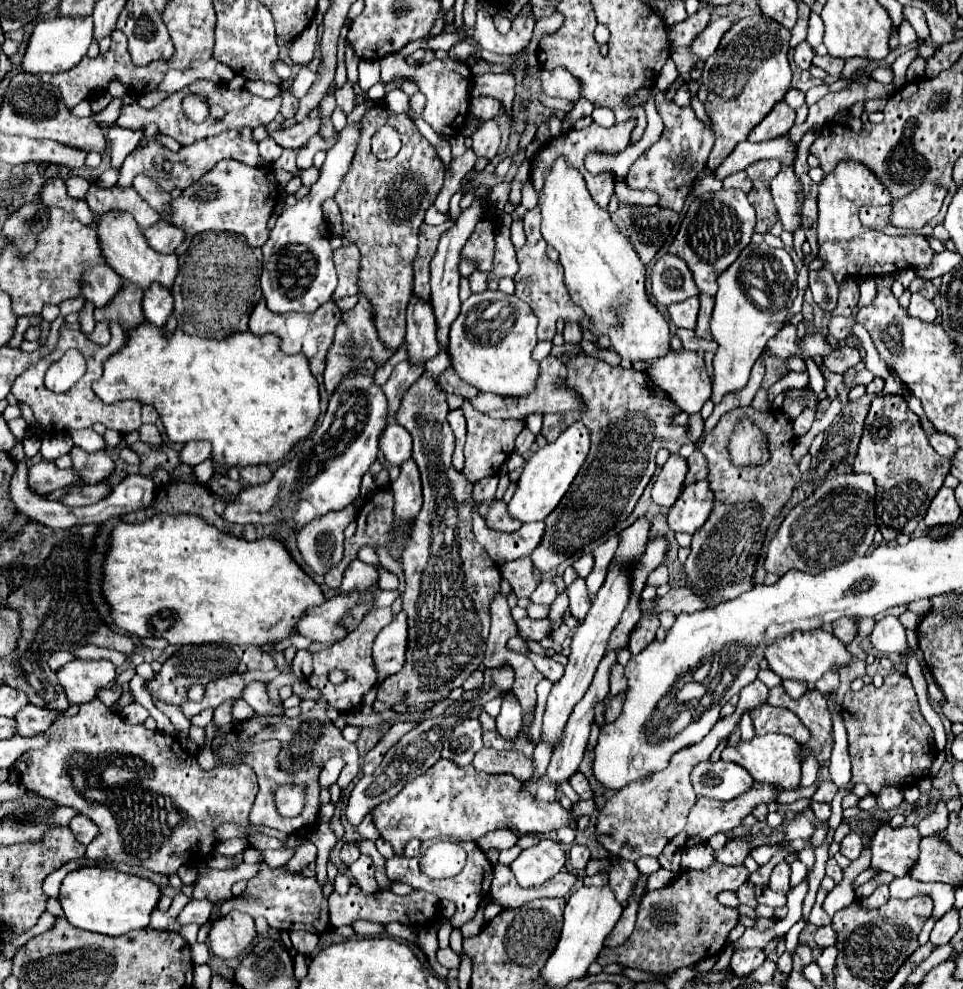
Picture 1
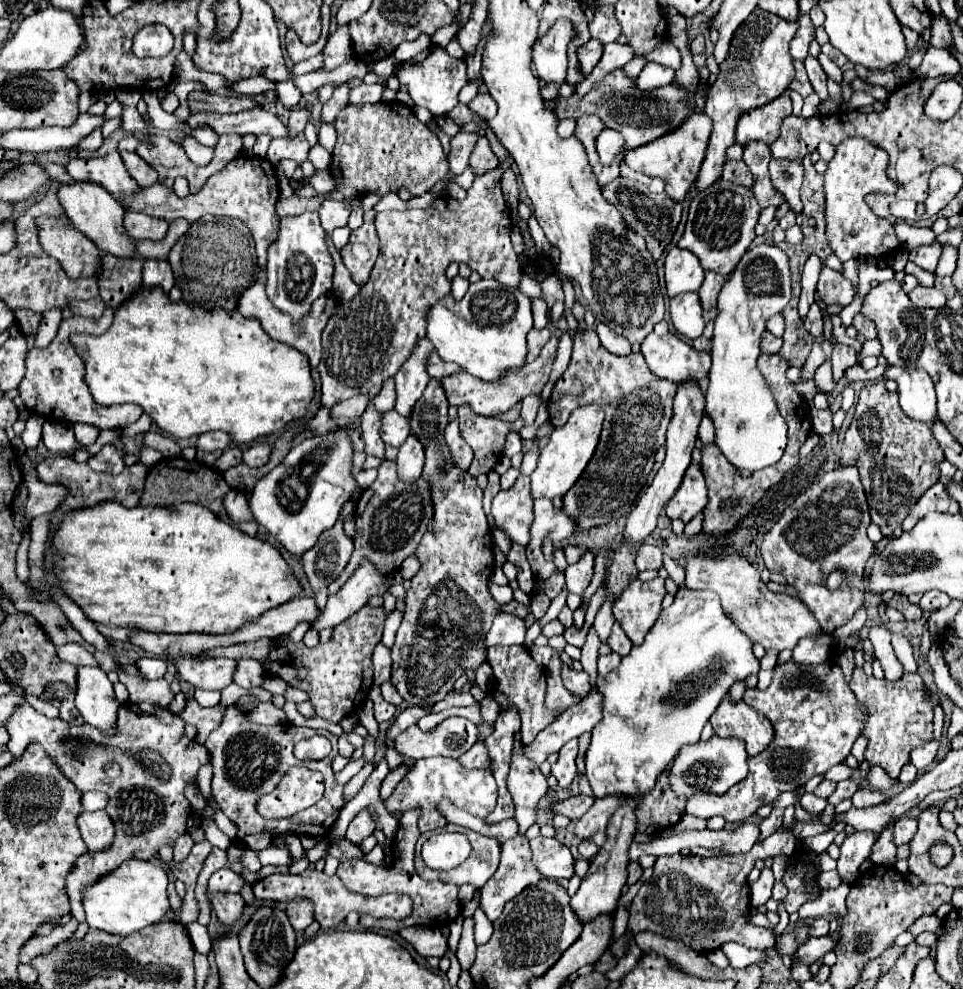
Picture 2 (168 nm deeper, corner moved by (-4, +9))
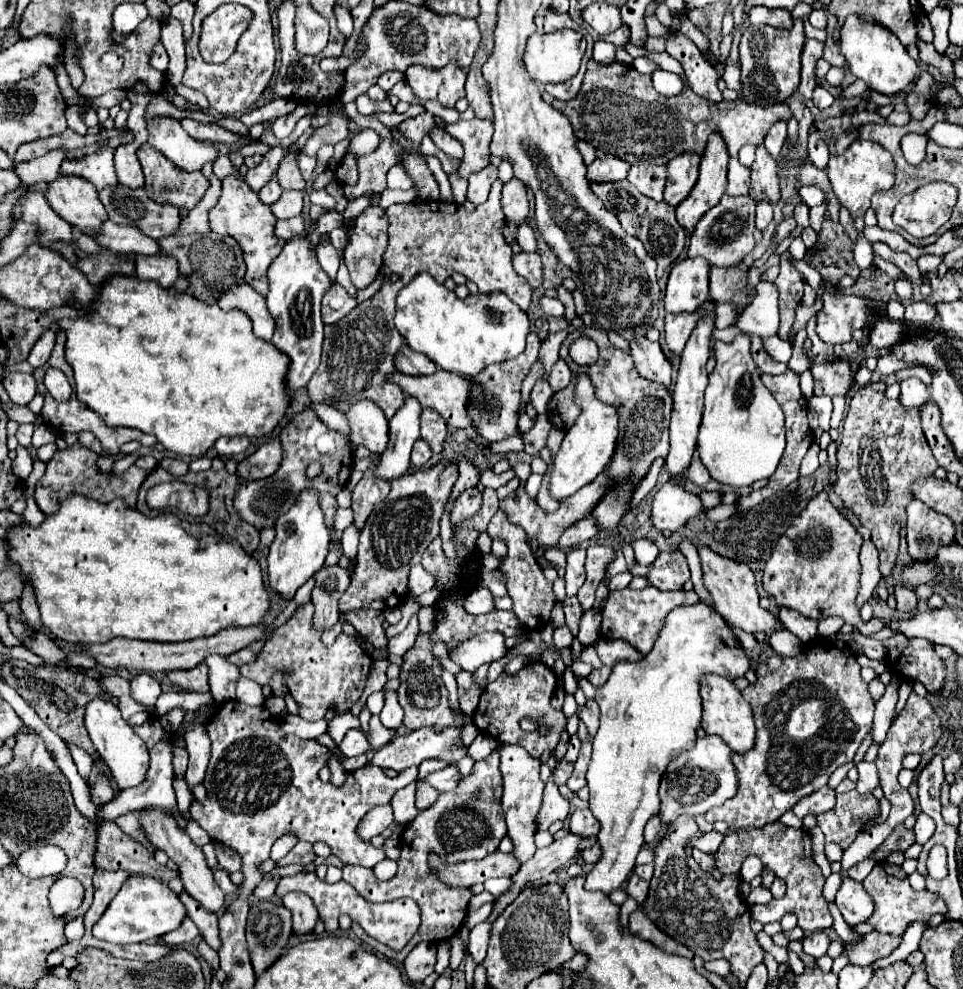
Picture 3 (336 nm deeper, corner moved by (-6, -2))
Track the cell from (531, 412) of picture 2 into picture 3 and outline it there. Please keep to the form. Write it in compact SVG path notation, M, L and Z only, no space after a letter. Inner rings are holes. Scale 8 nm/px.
M547 381L535 383L535 387L531 391L531 405L535 407L537 413L545 413L547 411L547 403L549 403L551 395L553 395L553 389L549 387Z

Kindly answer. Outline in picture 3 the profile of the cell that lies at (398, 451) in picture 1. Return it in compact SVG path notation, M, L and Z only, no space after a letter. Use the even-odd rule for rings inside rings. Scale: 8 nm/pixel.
M363 399L355 405L335 403L333 407L349 417L353 443L363 445L377 455L385 451L385 447L389 445L389 421L373 401Z

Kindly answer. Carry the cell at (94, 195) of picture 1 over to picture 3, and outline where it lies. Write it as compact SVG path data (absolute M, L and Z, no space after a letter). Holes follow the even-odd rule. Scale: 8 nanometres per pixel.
M103 149L101 153L93 153L85 159L79 159L79 161L63 161L61 173L85 177L99 191L105 187L119 185L117 175L115 175L115 167L113 167L113 151L111 149Z

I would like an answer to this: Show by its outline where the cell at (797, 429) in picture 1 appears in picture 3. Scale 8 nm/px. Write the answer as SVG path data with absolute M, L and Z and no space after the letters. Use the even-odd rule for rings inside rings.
M811 397L811 399L807 399L807 404L809 408L817 411L819 427L828 432L830 430L831 411L833 411L831 399L829 397Z

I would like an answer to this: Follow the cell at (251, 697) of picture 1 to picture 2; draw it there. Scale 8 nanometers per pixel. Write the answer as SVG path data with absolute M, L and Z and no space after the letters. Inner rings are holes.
M241 658L241 660L237 660L233 682L243 688L259 688L263 682L263 672L265 670L261 668L261 664L257 660Z

